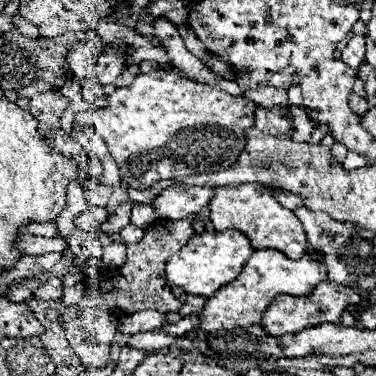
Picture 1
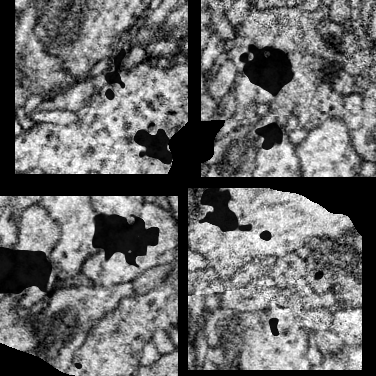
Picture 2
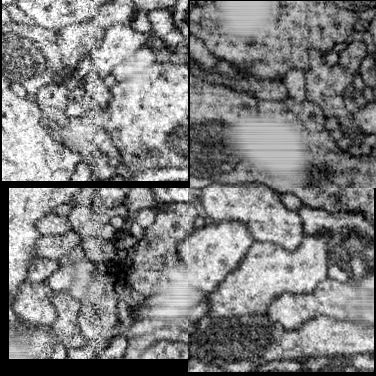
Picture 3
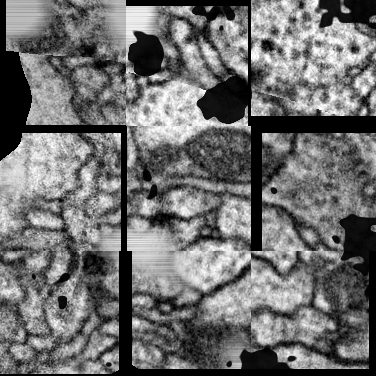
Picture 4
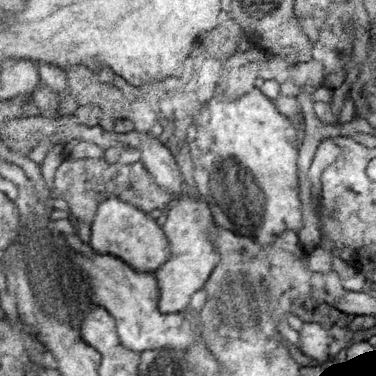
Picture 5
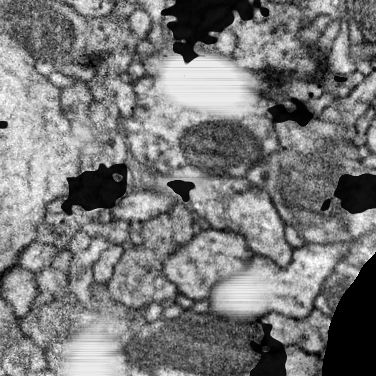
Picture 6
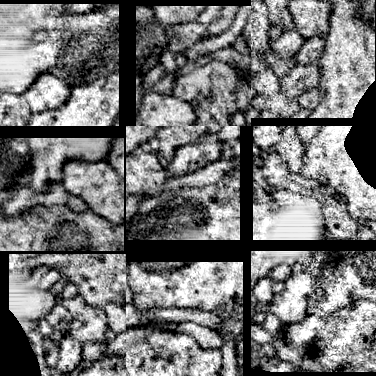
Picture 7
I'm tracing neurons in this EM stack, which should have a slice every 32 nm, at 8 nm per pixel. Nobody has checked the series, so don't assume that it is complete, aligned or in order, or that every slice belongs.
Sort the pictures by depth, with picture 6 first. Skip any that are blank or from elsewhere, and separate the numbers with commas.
6, 5, 7, 3, 4, 1, 2

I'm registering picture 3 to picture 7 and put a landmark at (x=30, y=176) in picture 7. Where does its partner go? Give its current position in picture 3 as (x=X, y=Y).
(x=333, y=242)

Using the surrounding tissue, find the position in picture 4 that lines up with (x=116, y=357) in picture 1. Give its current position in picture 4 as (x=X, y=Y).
(x=87, y=337)

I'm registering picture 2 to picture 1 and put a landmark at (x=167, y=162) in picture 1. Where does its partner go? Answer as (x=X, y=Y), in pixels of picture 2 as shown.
(x=221, y=360)

